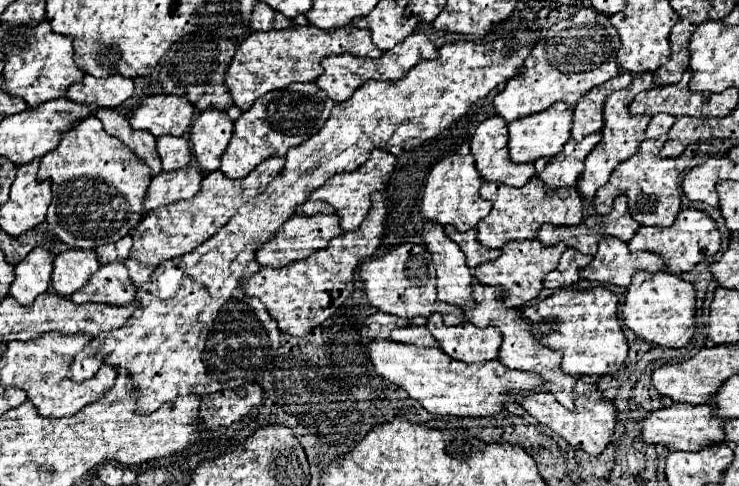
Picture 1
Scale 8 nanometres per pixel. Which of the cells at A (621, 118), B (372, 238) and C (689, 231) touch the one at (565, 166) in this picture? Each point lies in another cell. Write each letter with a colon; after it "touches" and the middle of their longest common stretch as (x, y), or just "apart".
A: touches (586, 156)
B: apart
C: apart

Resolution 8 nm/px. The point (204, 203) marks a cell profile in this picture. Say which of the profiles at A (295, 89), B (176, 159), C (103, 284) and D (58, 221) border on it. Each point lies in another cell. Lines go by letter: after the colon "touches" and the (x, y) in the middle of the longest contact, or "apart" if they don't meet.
A: touches (251, 169)
B: apart
C: touches (129, 277)
D: touches (136, 224)

